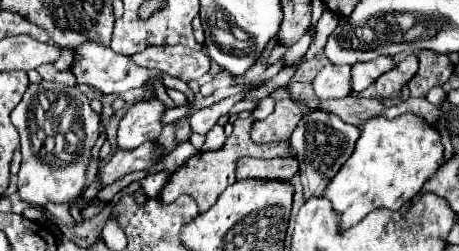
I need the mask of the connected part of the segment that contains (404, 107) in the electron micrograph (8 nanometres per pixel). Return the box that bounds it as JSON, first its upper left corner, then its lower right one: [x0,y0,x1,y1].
[381,98,443,126]

